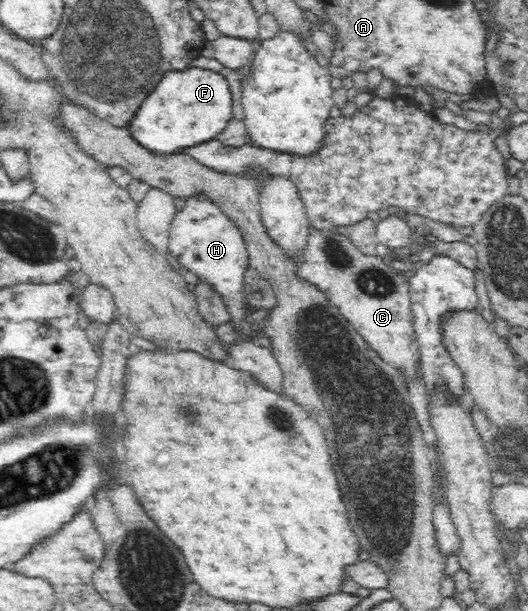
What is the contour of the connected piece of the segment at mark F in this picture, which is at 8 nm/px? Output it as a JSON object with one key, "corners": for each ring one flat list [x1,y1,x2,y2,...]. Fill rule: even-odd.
{"corners":[[203,67,165,72,129,127,143,147,159,154,179,153,181,149,216,139,227,128,232,119,232,96,225,73]]}

